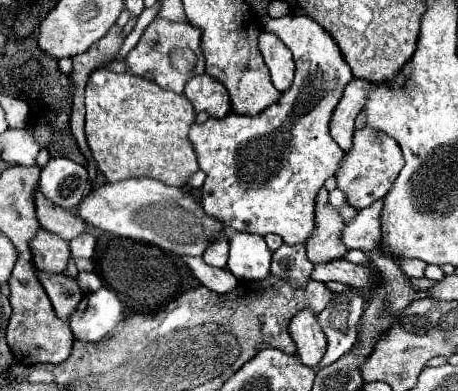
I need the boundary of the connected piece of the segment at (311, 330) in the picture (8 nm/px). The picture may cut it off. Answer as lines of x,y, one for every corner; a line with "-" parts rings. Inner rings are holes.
310,308
296,312
288,324
288,332
298,348
298,358
302,364
316,368
318,360
326,352
326,334
320,328
318,314
314,314

